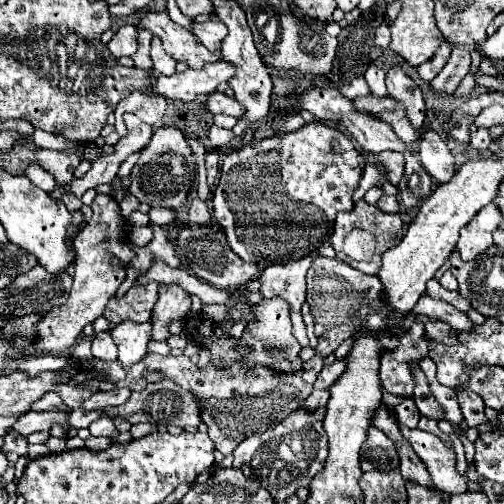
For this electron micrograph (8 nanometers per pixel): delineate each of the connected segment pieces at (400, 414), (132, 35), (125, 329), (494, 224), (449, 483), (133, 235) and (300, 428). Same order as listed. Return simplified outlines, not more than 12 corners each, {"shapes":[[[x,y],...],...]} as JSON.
{"shapes":[[[407,398],[393,412],[399,424],[417,428],[421,414],[411,398]],[[121,26],[107,48],[113,58],[137,52],[137,30]],[[121,322],[111,336],[129,368],[147,354],[151,322]],[[485,206],[461,230],[459,256],[469,262],[493,246],[501,214]],[[403,430],[403,438],[447,494],[467,492],[451,444],[439,436]],[[147,226],[131,228],[129,238],[135,246],[147,246],[153,232]],[[327,406],[299,408],[233,450],[279,500],[309,486],[329,446]]]}

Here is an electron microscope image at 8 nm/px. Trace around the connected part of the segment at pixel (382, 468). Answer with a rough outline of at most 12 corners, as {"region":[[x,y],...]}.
{"region":[[367,430],[359,450],[363,472],[399,468],[399,454],[381,430]]}

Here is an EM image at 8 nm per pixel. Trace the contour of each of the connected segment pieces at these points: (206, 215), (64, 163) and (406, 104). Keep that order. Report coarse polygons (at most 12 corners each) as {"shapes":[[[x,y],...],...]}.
{"shapes":[[[191,200],[191,226],[207,226],[211,212],[203,200]],[[39,150],[37,164],[57,184],[74,179],[81,158],[76,155]],[[401,68],[389,70],[387,94],[405,108],[421,130],[425,102]]]}

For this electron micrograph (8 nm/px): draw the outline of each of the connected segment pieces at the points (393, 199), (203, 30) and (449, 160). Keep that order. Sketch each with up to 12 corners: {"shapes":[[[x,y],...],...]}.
{"shapes":[[[381,196],[377,208],[387,214],[399,212],[397,196]],[[211,18],[193,22],[191,32],[209,50],[221,50],[227,28]],[[433,130],[423,132],[419,158],[441,184],[455,174],[447,144]]]}

